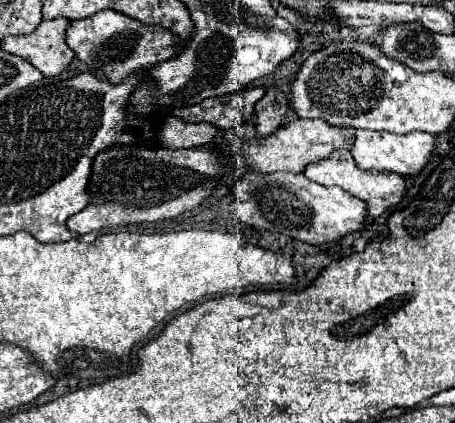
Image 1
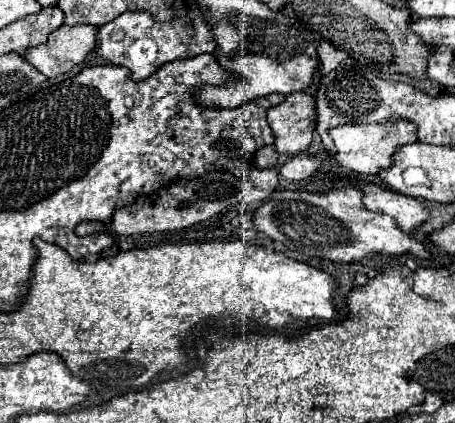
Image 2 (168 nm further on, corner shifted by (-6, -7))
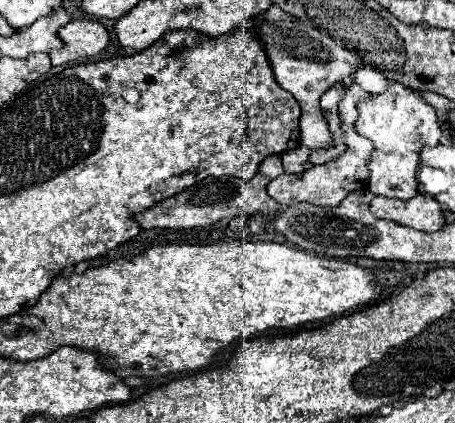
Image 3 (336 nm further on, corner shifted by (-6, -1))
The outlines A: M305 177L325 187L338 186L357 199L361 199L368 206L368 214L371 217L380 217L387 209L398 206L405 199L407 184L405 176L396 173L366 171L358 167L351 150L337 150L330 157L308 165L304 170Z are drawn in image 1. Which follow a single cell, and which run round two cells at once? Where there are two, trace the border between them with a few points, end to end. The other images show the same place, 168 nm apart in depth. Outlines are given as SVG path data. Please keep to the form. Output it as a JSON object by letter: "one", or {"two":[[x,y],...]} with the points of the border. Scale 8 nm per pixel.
{"A":"one"}

